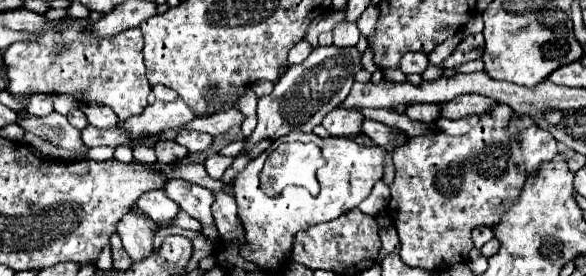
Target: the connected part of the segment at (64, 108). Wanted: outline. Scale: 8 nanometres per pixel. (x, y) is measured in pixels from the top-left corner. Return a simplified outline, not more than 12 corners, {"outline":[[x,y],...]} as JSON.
{"outline":[[69,94],[54,95],[54,108],[62,115],[76,107],[78,102]]}

